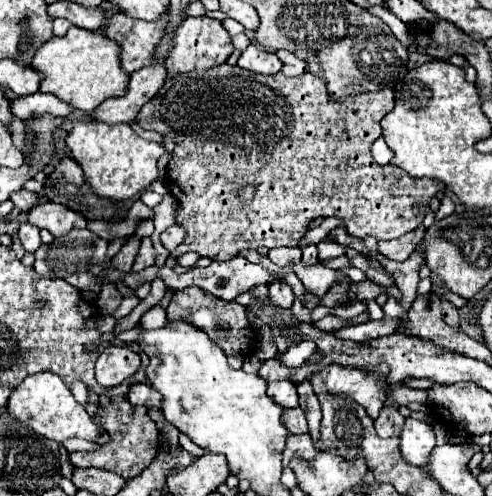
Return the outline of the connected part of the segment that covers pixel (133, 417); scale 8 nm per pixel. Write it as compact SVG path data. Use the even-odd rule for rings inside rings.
M112 396L108 406L100 406L96 416L92 418L102 430L108 432L110 440L102 444L94 452L70 452L70 462L74 468L98 468L116 472L122 478L138 476L156 456L156 444L160 438L160 430L148 416L148 408L132 406L124 396Z

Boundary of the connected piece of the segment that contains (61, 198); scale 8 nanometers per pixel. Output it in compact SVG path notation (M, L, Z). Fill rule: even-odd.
M64 158L60 160L60 164L54 168L54 172L46 178L44 182L44 192L48 196L48 200L52 202L58 202L78 214L82 214L84 218L88 220L112 220L112 222L118 222L118 220L124 220L128 216L128 210L132 206L132 200L124 200L124 202L116 202L116 200L108 200L108 198L100 198L96 196L90 186L86 184L84 180L84 174L82 174L82 168L72 160L72 158Z

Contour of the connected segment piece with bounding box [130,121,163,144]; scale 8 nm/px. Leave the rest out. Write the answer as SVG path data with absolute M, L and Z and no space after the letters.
M136 121L131 122L130 126L140 137L149 141L160 142L161 144L163 143L163 137L156 131L144 130L143 128L140 127L140 125Z

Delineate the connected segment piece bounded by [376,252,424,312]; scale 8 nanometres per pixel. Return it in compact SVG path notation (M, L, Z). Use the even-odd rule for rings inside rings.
M412 252L408 256L408 260L404 262L392 262L392 260L384 260L384 256L380 254L380 258L376 258L386 270L388 274L394 278L396 286L402 290L404 294L404 300L402 300L402 308L406 312L406 306L410 306L416 298L416 284L420 282L420 276L418 276L418 270L422 268L422 254L418 252Z

